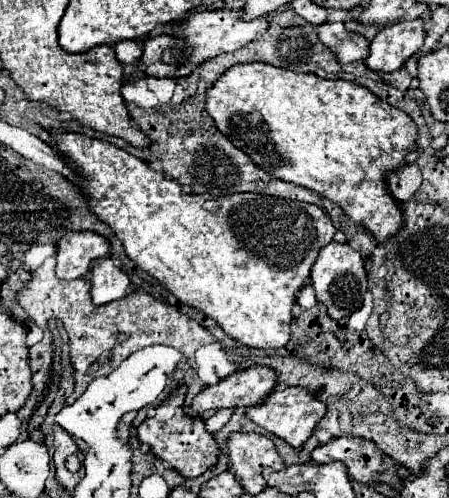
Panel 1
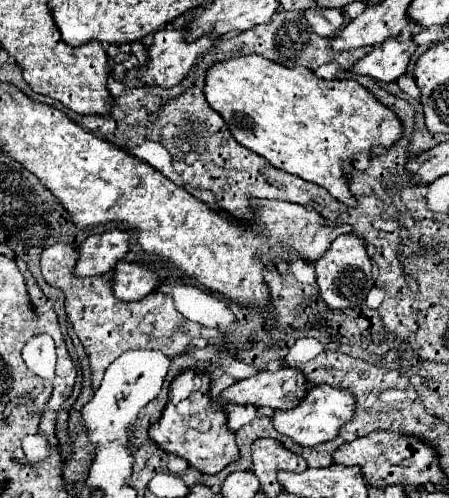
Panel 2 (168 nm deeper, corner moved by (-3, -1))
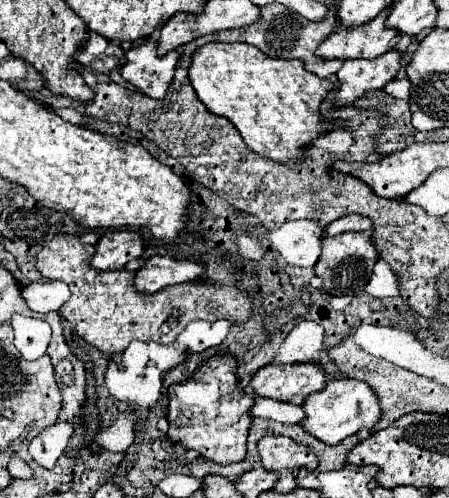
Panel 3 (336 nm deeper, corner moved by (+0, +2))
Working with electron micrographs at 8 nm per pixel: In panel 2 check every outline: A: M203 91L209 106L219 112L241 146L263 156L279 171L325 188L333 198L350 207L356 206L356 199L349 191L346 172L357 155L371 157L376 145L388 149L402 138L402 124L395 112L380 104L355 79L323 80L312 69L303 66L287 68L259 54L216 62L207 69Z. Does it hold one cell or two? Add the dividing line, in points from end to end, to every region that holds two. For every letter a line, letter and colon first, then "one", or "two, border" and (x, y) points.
A: one

